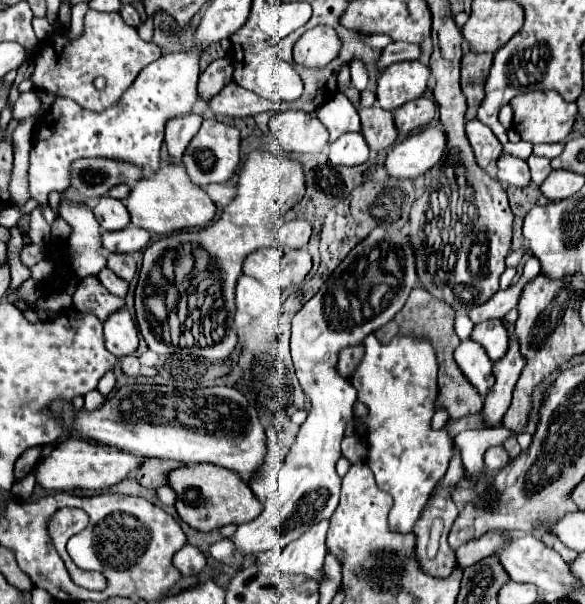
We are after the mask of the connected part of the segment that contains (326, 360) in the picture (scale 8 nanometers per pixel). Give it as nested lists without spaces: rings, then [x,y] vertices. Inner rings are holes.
[[[375,227],[359,245],[355,245],[349,255],[337,265],[337,269],[329,275],[325,285],[317,291],[315,297],[311,297],[299,313],[293,317],[293,335],[291,335],[291,357],[297,371],[297,379],[303,387],[303,393],[309,399],[309,415],[305,423],[301,425],[295,443],[287,451],[283,465],[277,473],[277,491],[273,497],[269,497],[263,505],[263,511],[257,519],[237,525],[235,535],[231,541],[235,543],[237,555],[249,555],[249,553],[261,553],[275,547],[285,547],[291,541],[299,539],[311,525],[329,519],[333,511],[339,505],[341,495],[341,477],[335,471],[335,463],[341,457],[341,439],[345,435],[347,423],[353,419],[353,403],[357,401],[357,391],[349,383],[349,379],[343,379],[337,373],[337,359],[339,351],[351,345],[361,345],[367,335],[377,331],[381,325],[389,323],[395,313],[399,313],[411,293],[411,289],[419,283],[417,269],[415,269],[415,253],[409,243],[409,237],[399,233],[393,235],[385,227]]]

